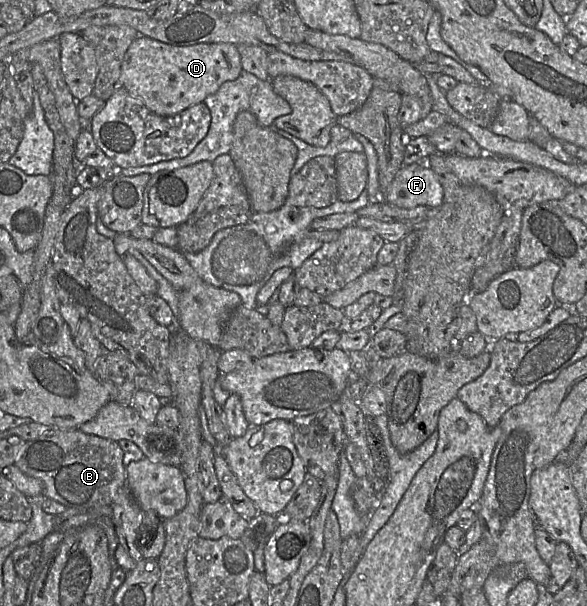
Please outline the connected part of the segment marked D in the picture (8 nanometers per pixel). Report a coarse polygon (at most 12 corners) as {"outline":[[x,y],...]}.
{"outline":[[138,36],[120,86],[159,116],[242,72],[237,45]]}

